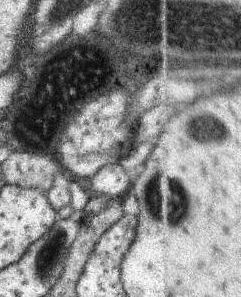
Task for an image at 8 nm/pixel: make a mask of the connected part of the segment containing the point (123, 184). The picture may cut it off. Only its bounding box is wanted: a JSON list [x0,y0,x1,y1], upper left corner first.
[90,163,132,198]

